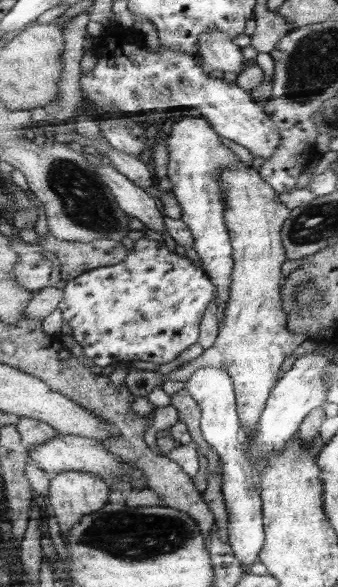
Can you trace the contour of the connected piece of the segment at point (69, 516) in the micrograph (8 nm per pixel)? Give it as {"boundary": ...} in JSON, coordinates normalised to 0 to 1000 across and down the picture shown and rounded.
{"boundary":[[[257,804],[157,807],[142,848],[178,898],[180,915],[249,877],[317,862],[325,825]]]}

